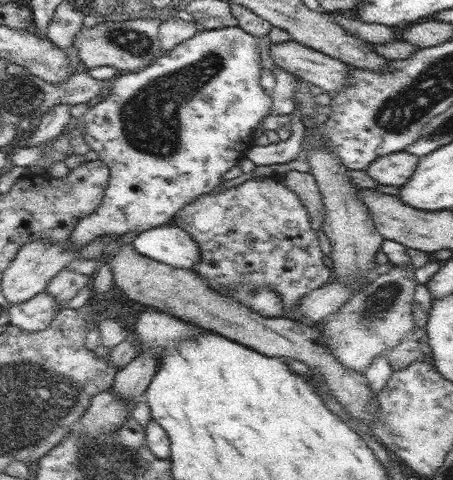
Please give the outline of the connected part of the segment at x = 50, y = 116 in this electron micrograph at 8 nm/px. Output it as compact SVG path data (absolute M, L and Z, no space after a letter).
M57 104L49 108L41 118L37 120L37 130L33 131L25 141L25 146L41 146L47 140L53 140L63 132L71 119L71 106L69 104Z

